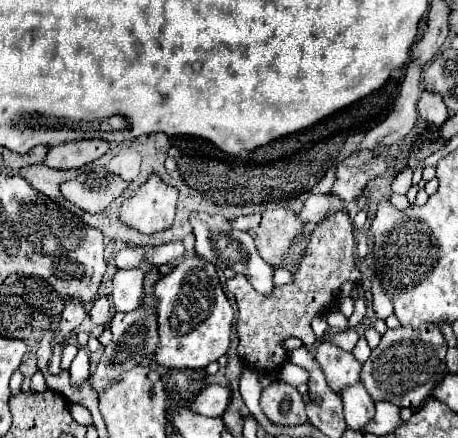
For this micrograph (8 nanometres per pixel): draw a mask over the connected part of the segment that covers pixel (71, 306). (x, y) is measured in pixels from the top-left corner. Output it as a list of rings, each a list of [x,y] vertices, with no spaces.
[[[68,300],[68,302],[66,302],[66,306],[64,306],[64,310],[62,310],[62,320],[60,320],[60,332],[62,332],[62,336],[64,336],[64,340],[60,342],[60,350],[66,348],[68,336],[72,334],[74,328],[80,326],[80,322],[84,320],[84,316],[86,316],[84,304],[74,302],[74,300]]]

